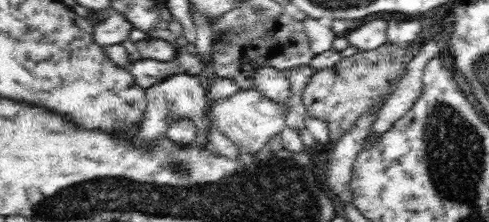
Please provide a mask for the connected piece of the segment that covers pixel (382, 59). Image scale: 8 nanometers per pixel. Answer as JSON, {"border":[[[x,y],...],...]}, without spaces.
{"border":[[[426,36],[410,44],[386,42],[374,50],[356,52],[348,58],[340,58],[336,66],[328,70],[318,70],[310,76],[310,82],[302,92],[302,102],[310,118],[318,118],[328,124],[330,144],[336,144],[344,134],[348,134],[356,126],[358,118],[362,118],[364,114],[376,108],[382,108],[390,100],[390,96],[396,92],[398,84],[406,76],[410,60],[422,50],[424,44],[426,44]]]}

